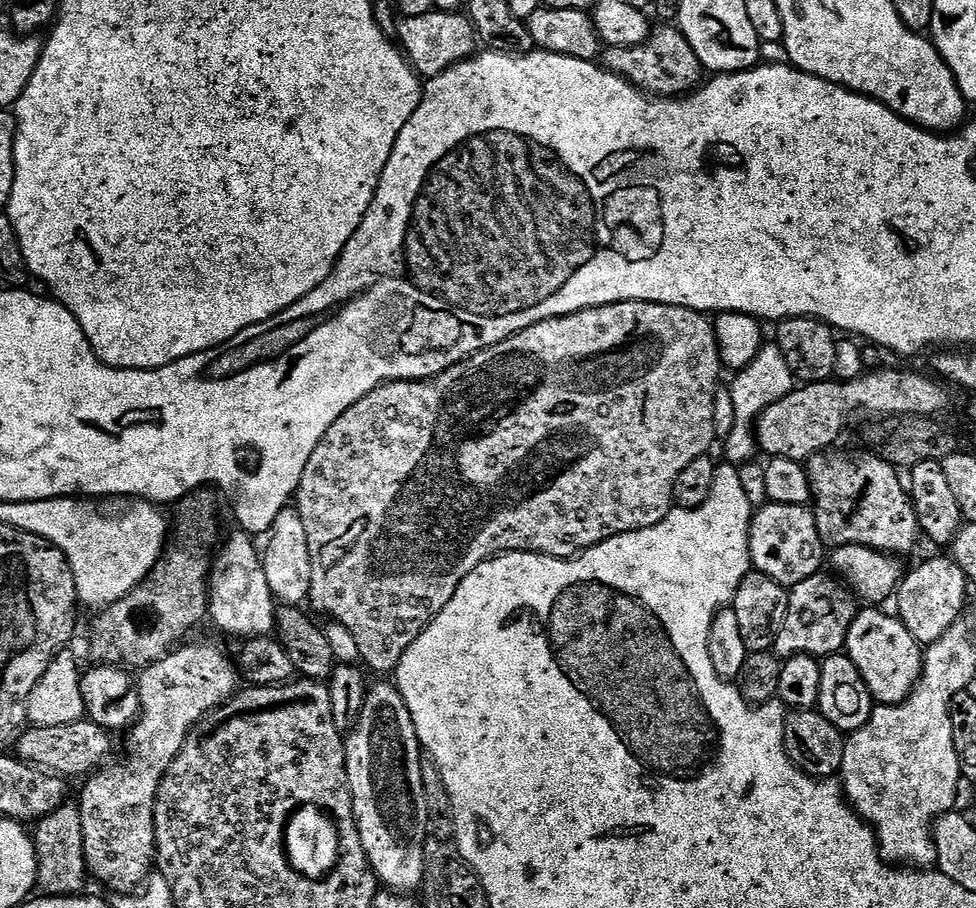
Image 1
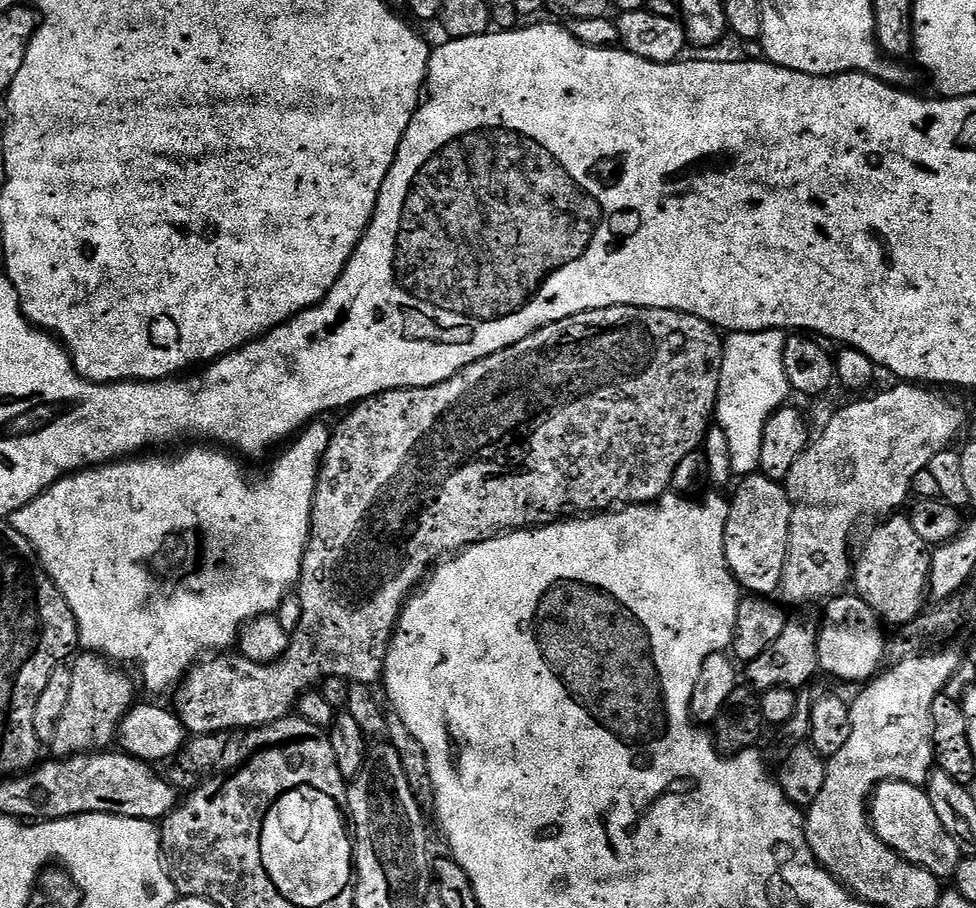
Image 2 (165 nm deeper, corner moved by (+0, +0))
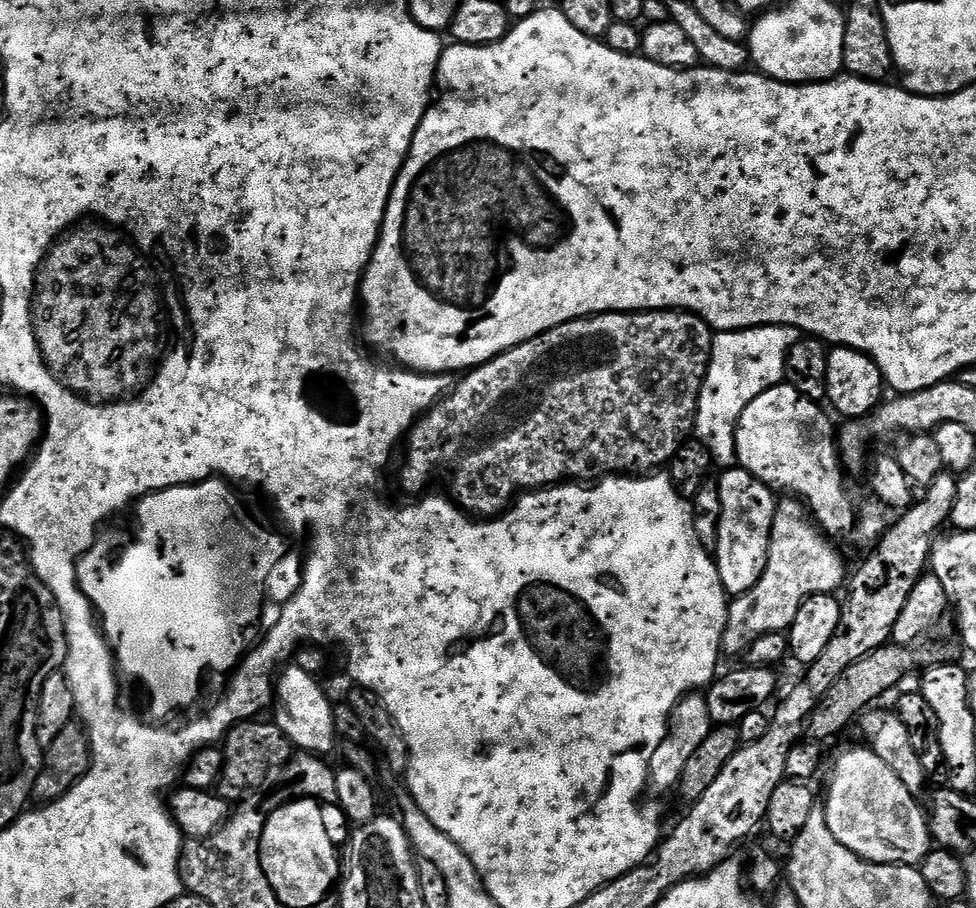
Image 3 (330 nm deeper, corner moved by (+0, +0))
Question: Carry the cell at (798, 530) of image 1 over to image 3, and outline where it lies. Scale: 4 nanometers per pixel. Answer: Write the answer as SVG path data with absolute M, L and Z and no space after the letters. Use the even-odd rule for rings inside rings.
M739 466L723 469L719 473L718 481L722 514L718 522L718 542L714 549L714 559L725 592L728 593L729 597L735 598L746 594L746 590L754 587L758 578L762 578L762 570L766 570L766 558L770 550L770 530L774 526L778 496L773 489L767 488L758 478L754 478L754 474L750 474L746 469Z

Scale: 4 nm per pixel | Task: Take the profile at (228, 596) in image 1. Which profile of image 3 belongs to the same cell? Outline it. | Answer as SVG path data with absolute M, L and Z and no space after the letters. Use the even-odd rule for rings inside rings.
M295 666L285 667L274 684L274 723L282 730L282 734L286 734L293 749L328 758L338 743L332 713L334 704L333 701L328 701L328 696L318 681L320 680L315 675L307 673L306 670Z

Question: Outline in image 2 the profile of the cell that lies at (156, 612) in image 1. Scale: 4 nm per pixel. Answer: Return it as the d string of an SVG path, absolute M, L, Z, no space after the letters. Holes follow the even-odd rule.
M77 655L70 664L72 669L70 695L68 695L62 718L58 718L58 730L54 730L54 738L50 745L51 755L56 758L111 749L120 730L120 719L126 715L137 699L132 680L124 673L127 671L121 670L103 656L80 655Z

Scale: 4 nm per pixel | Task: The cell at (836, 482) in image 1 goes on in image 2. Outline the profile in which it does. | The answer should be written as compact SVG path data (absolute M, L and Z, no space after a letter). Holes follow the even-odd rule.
M904 514L893 515L891 518L877 523L873 528L876 529L872 532L872 541L870 541L869 544L861 550L860 556L858 552L858 559L854 564L854 584L856 580L856 588L854 588L855 595L861 596L861 598L863 598L863 600L865 600L865 602L875 610L877 616L880 617L881 621L883 621L885 625L891 626L891 624L896 624L896 626L903 626L910 624L919 618L919 616L925 611L926 606L924 606L924 599L927 601L930 596L928 591L928 575L930 574L930 562L932 561L930 546L914 532L914 528L911 525L909 517Z

